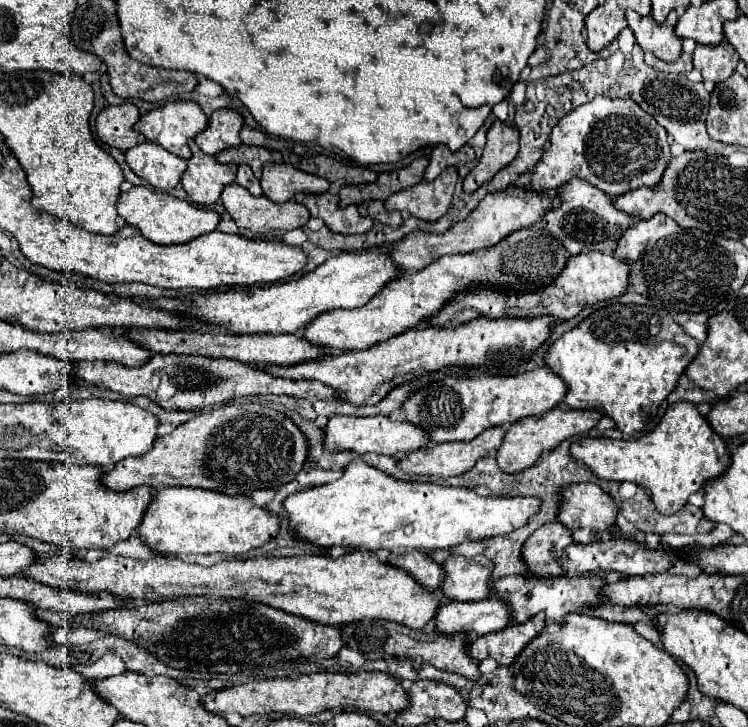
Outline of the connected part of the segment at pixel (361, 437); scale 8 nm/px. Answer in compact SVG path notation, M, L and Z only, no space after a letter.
M333 416L329 418L325 426L325 450L329 452L375 452L375 454L387 454L393 458L401 458L417 448L423 448L429 442L427 432L419 430L417 426L409 426L409 422L391 420L389 416Z

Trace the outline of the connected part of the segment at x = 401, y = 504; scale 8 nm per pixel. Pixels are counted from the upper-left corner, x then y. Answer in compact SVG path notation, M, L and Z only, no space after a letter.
M361 460L349 462L343 470L343 476L331 484L305 488L301 492L291 494L283 500L283 508L289 518L289 532L305 542L311 542L321 548L331 546L349 546L353 550L381 550L387 548L395 554L405 550L435 550L435 548L451 548L463 544L467 540L485 540L501 534L509 534L521 528L533 514L539 510L539 498L493 498L479 496L469 488L445 488L437 484L423 482L403 482L395 480L389 474L367 466Z

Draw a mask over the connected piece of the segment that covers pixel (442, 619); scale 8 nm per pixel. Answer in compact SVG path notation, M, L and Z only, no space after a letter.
M485 598L477 602L443 602L433 616L433 624L437 632L457 634L465 632L471 636L483 636L489 632L503 630L511 616L505 602L499 598Z

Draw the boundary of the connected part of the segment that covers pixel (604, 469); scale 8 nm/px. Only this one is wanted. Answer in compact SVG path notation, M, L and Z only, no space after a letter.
M689 402L671 404L661 422L637 440L579 438L569 450L577 462L583 462L601 480L627 480L647 488L659 514L679 512L693 492L701 490L707 480L723 474L731 462L721 436L711 430L707 420Z

